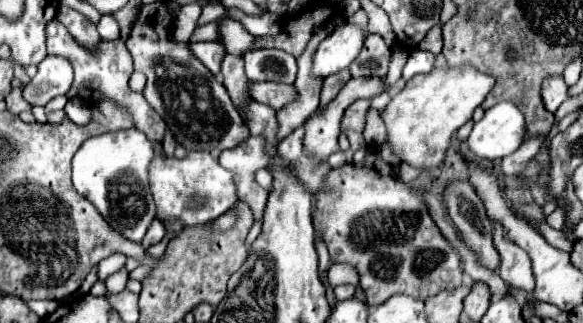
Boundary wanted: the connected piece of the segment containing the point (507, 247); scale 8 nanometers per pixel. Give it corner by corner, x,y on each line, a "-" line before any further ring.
494,225
494,245
502,257
498,275
504,279
504,283
514,289
532,291
534,275
532,275
530,257
526,255
526,251
522,251
518,245
508,241
502,227
498,227
498,225

